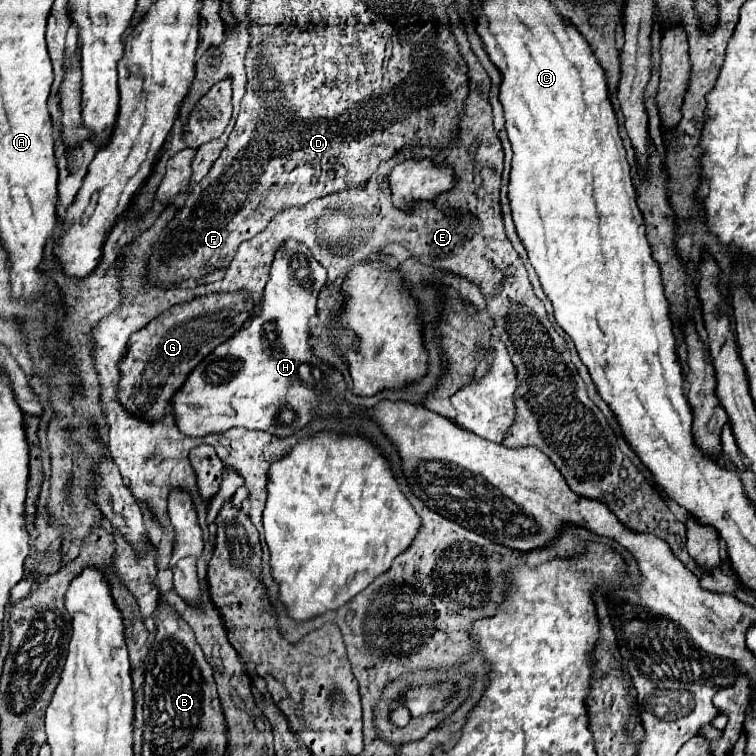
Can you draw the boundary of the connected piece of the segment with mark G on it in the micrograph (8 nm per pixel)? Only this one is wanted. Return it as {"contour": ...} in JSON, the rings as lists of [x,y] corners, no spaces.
{"contour":[[[240,292],[208,294],[166,310],[130,338],[130,352],[122,362],[120,402],[146,420],[162,418],[174,392],[182,388],[196,364],[242,328],[252,314],[254,302]]]}

